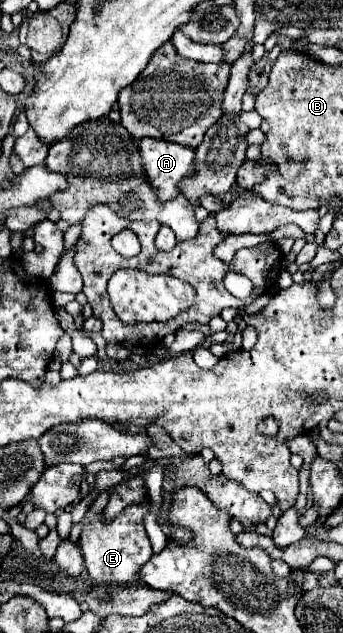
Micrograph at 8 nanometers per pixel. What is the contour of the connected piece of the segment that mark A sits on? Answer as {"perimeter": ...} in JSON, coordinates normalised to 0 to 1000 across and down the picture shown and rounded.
{"perimeter":[[[420,216],[408,223],[414,258],[443,295],[461,299],[461,314],[490,318],[525,308],[519,289],[566,270],[566,235],[501,223]]]}

